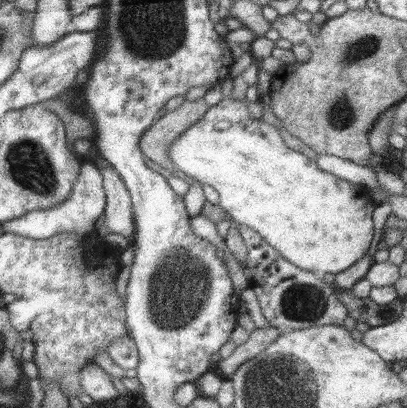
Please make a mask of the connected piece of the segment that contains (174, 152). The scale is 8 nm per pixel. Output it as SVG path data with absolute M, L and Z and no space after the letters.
M228 80L221 84L223 97L218 104L209 107L205 115L196 121L190 128L187 128L182 134L175 138L171 145L167 148L167 156L175 164L177 170L181 170L184 174L195 178L201 185L208 184L213 186L219 192L219 206L226 210L228 217L234 222L234 225L246 225L252 230L255 230L270 246L273 246L288 262L294 264L300 269L304 269L316 274L338 274L343 270L352 266L356 261L359 261L365 252L368 251L370 242L374 238L373 212L378 203L373 199L369 189L364 185L352 184L346 180L342 180L325 170L322 170L315 160L310 160L305 154L292 150L282 138L280 131L273 124L268 124L262 119L256 119L248 110L245 101L236 100L231 97L234 88L233 80Z

